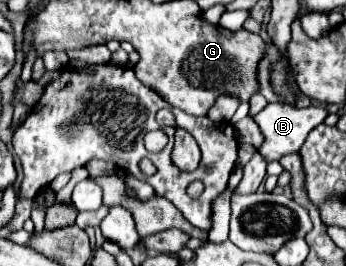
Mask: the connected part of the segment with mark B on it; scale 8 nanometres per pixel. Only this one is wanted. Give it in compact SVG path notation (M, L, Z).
M267 104L257 116L253 116L253 120L259 124L259 130L263 134L263 144L259 146L259 154L271 162L271 160L279 160L285 154L291 152L299 152L299 148L303 146L307 134L319 126L325 120L327 112L321 106L307 106L307 108L297 108L297 106L285 106L285 104Z

